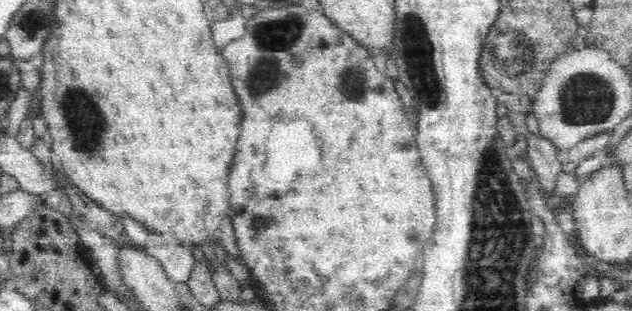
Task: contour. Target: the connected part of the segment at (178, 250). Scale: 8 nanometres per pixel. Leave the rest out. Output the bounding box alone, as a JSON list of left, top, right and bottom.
[144,232,194,282]

